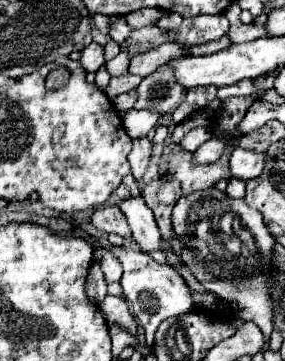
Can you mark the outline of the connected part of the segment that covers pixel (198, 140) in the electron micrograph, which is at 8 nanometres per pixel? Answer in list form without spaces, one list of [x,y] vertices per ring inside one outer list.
[[[194,128],[194,130],[190,130],[190,132],[184,136],[184,140],[182,140],[180,144],[182,144],[186,150],[196,152],[198,146],[202,146],[208,138],[212,138],[212,132],[210,132],[208,128]]]

